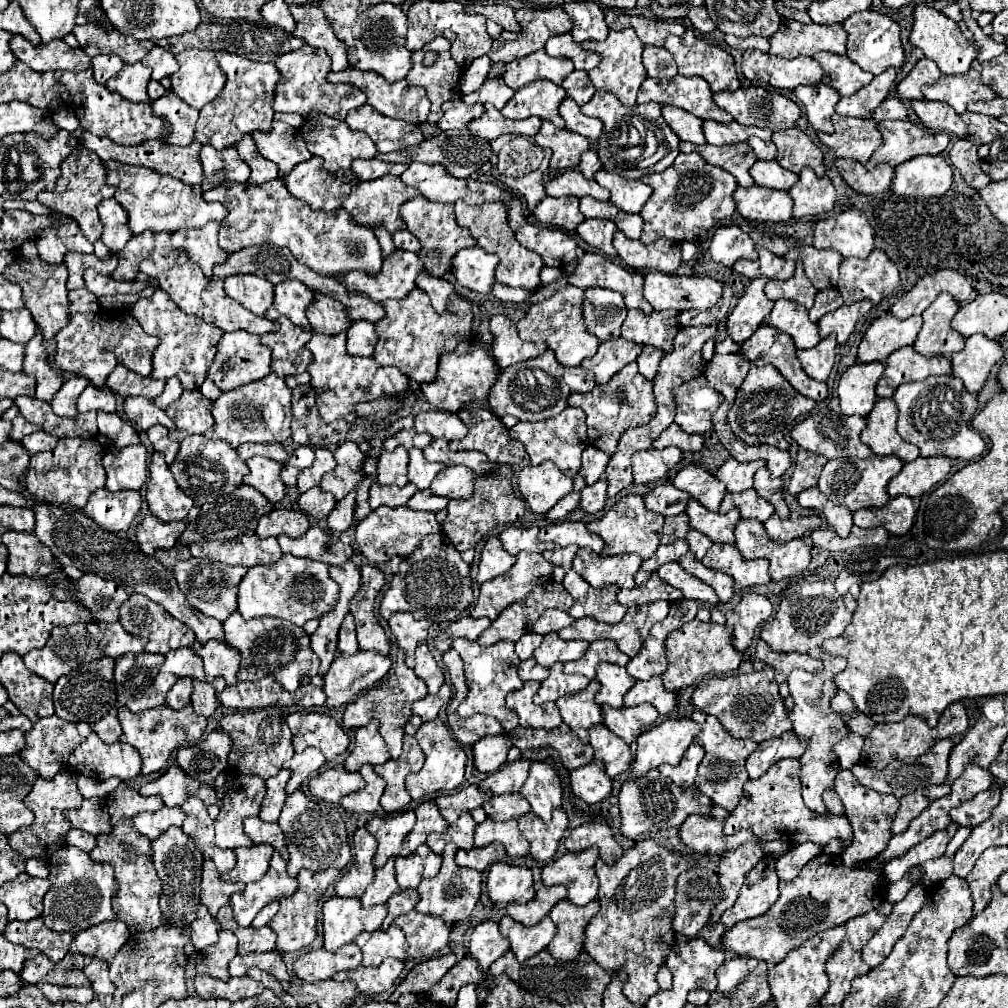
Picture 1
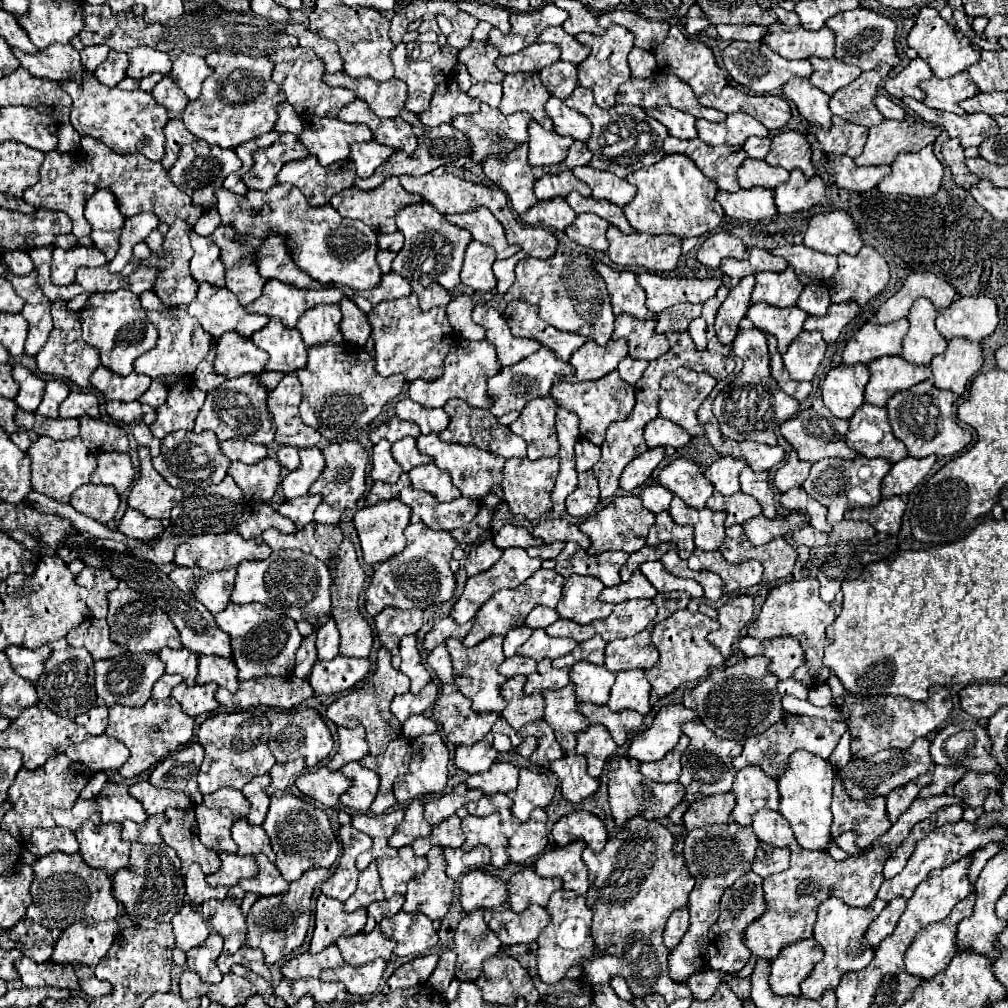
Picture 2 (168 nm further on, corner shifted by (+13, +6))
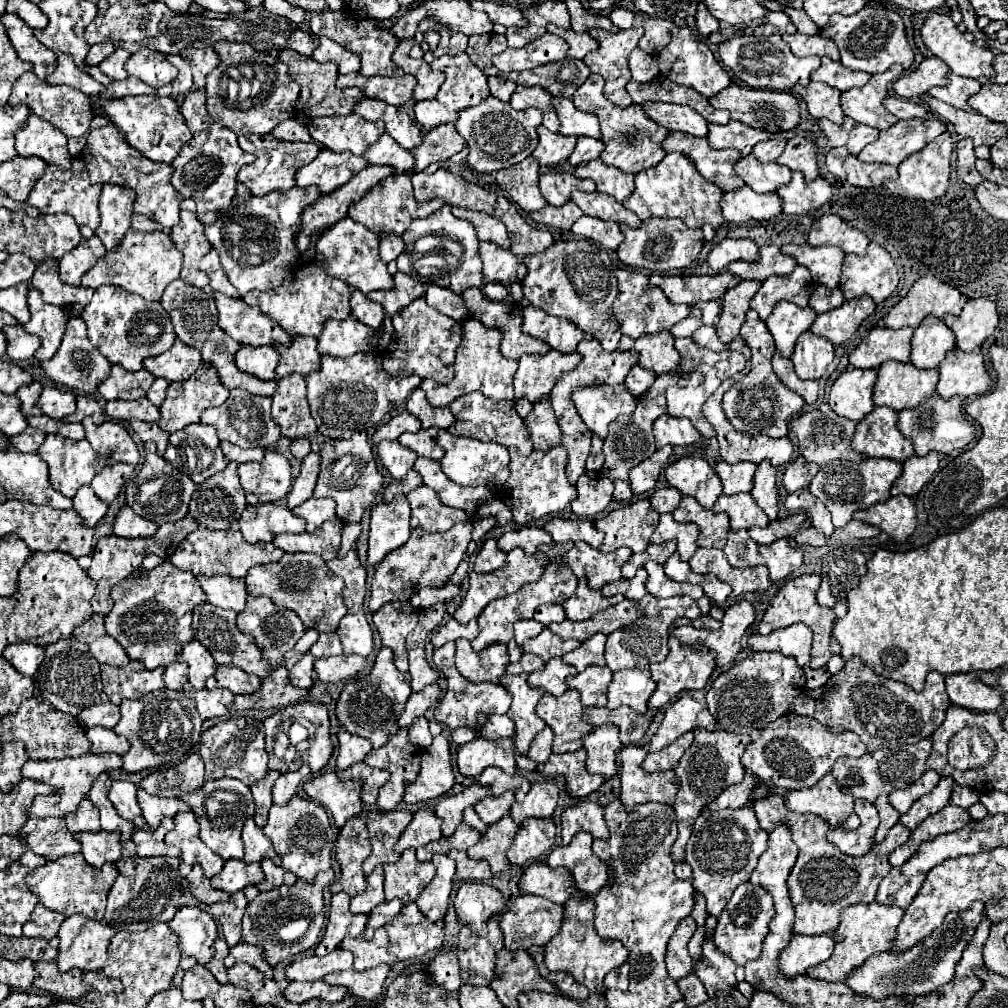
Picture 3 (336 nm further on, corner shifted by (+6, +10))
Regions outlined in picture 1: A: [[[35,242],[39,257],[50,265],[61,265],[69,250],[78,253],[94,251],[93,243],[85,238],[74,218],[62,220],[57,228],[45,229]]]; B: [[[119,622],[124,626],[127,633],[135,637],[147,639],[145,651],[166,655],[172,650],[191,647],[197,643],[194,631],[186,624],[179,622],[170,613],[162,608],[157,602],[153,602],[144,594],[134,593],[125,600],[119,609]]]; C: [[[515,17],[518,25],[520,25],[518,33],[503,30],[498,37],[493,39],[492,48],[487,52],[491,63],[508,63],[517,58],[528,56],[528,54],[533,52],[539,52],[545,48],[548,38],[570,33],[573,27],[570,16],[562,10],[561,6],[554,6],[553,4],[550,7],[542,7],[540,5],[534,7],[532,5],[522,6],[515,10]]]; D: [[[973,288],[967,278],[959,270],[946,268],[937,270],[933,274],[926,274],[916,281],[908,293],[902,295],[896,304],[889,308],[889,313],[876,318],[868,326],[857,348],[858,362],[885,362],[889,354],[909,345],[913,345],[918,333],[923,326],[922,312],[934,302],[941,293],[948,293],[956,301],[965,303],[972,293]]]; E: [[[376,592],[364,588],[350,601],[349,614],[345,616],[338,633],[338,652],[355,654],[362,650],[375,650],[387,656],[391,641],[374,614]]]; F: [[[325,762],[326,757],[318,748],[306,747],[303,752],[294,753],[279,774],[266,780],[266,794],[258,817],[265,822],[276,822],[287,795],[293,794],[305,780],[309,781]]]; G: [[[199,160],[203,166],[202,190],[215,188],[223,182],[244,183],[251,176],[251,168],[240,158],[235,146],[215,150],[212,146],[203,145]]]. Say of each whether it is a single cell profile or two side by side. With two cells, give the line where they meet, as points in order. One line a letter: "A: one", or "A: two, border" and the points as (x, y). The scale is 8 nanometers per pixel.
A: one
B: one
C: one
D: two, border (889, 313), (899, 319), (915, 314), (920, 315)
E: two, border (349, 613), (353, 618), (354, 632), (359, 648)
F: two, border (283, 766), (290, 773), (285, 786), (287, 794)
G: one

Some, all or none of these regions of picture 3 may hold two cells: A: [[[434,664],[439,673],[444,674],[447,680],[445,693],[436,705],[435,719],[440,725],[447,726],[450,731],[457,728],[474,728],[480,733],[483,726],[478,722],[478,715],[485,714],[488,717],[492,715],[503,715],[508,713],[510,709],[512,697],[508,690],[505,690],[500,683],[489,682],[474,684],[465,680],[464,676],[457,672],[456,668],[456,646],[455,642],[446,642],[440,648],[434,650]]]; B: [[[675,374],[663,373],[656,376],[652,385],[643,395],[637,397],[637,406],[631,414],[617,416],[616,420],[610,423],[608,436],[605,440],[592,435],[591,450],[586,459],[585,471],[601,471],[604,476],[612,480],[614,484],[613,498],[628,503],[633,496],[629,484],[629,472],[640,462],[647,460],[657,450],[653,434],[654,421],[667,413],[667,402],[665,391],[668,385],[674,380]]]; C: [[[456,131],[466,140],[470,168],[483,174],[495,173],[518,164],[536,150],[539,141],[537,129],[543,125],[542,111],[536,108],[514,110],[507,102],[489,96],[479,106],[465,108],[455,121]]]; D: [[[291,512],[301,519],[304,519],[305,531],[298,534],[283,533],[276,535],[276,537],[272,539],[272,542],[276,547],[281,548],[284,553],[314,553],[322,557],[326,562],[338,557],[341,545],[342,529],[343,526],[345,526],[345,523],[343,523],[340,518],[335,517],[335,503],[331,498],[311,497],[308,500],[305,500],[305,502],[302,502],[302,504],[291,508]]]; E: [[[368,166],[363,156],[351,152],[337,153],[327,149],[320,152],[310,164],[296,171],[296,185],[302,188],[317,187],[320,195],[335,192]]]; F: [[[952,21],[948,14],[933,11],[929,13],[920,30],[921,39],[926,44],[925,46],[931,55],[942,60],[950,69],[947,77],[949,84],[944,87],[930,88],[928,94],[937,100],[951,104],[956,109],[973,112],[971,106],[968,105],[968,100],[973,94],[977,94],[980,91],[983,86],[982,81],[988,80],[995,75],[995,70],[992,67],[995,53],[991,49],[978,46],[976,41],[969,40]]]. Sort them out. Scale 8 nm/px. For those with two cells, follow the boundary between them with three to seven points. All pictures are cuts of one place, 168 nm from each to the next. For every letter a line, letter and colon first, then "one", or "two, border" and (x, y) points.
A: one
B: two, border (603, 441), (602, 453), (604, 458), (600, 467), (601, 470)
C: one
D: two, border (334, 517), (326, 519), (313, 531), (305, 531)
E: one
F: two, border (950, 73), (976, 77), (982, 80)

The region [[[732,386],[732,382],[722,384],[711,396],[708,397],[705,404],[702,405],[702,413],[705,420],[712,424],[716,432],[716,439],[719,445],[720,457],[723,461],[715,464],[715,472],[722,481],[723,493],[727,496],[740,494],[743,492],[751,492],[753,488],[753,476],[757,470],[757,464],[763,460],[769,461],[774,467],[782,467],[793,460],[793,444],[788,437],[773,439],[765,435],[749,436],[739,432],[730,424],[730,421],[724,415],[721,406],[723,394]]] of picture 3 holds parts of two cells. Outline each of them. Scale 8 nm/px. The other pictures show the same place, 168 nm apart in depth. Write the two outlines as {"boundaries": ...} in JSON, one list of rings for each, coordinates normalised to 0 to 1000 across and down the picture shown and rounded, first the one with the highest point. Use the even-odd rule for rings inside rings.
{"boundaries":[[[[726,379],[722,381],[716,381],[705,393],[702,394],[699,401],[696,402],[696,410],[698,411],[699,417],[702,417],[706,421],[710,429],[710,436],[713,441],[714,453],[717,457],[722,460],[733,460],[734,458],[747,458],[747,460],[754,460],[757,456],[763,457],[768,463],[776,463],[784,459],[787,456],[787,440],[782,434],[777,434],[774,436],[767,436],[759,432],[749,432],[743,433],[739,430],[733,429],[724,421],[724,418],[718,412],[717,405],[715,403],[715,397],[717,391],[721,389],[722,385],[726,383]]],[[[715,457],[709,460],[709,468],[714,473],[717,489],[721,492],[745,488],[750,466],[751,461],[742,457],[733,460],[722,460],[720,457]]]]}

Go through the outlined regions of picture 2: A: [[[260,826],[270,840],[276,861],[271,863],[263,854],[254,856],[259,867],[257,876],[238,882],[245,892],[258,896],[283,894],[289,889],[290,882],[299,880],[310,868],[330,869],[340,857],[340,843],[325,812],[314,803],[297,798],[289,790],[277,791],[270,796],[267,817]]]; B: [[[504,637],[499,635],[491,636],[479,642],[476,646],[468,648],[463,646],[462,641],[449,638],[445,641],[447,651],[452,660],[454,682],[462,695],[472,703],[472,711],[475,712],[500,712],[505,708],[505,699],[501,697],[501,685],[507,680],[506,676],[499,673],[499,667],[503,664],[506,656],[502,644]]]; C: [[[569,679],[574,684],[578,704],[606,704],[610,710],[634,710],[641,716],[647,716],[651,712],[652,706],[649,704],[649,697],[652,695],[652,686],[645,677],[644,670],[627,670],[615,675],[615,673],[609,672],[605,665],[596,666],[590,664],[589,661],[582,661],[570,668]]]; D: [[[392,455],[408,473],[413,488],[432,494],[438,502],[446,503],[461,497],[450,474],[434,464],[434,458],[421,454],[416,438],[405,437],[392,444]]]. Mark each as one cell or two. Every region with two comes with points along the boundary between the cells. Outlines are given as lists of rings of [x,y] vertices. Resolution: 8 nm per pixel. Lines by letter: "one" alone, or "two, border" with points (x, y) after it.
A: two, border (274, 862), (276, 869), (289, 882)
B: one
C: two, border (616, 675), (608, 691), (606, 703)
D: two, border (433, 463), (415, 465), (408, 473)

